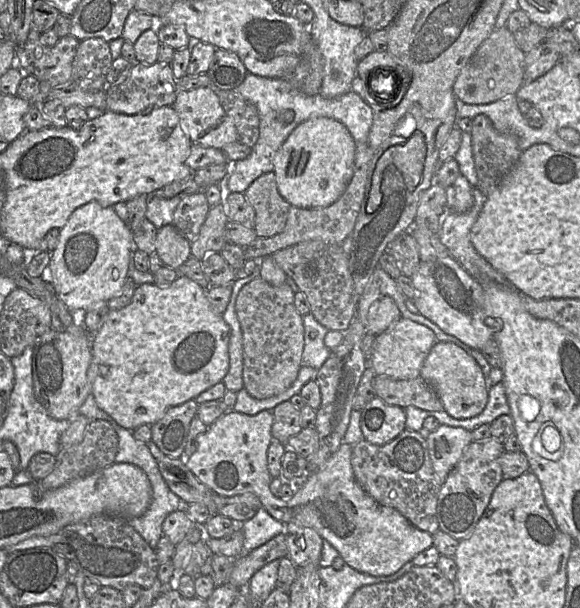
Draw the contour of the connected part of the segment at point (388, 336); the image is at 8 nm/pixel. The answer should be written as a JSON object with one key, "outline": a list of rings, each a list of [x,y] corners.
{"outline":[[[401,317],[390,328],[375,337],[374,351],[367,361],[376,376],[395,380],[410,380],[420,376],[420,370],[432,346],[437,341],[428,327]]]}

